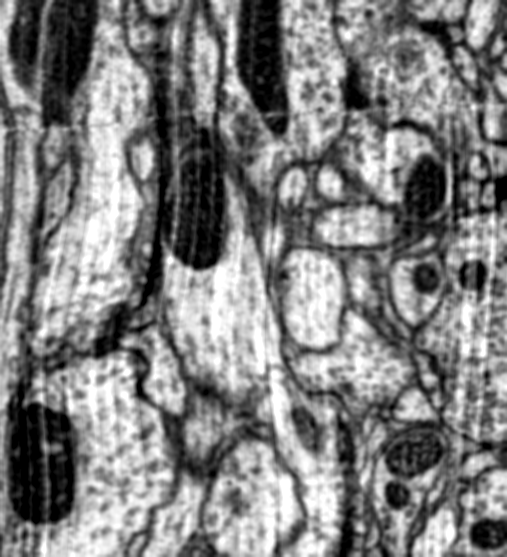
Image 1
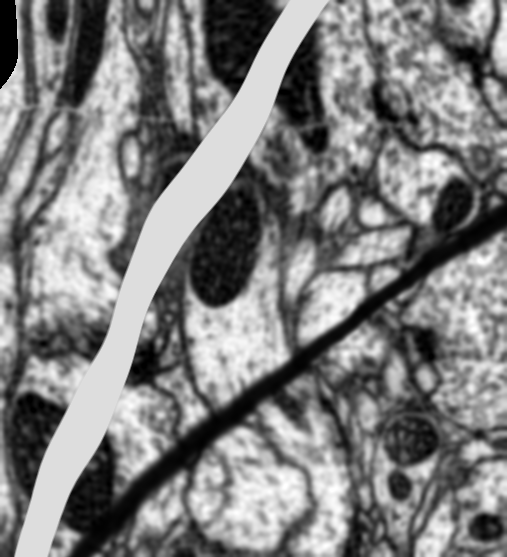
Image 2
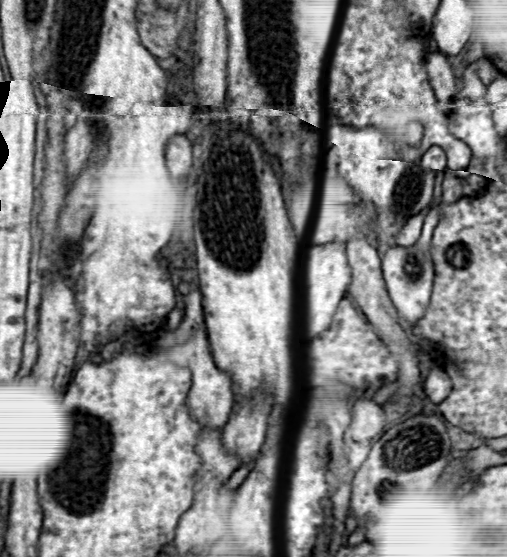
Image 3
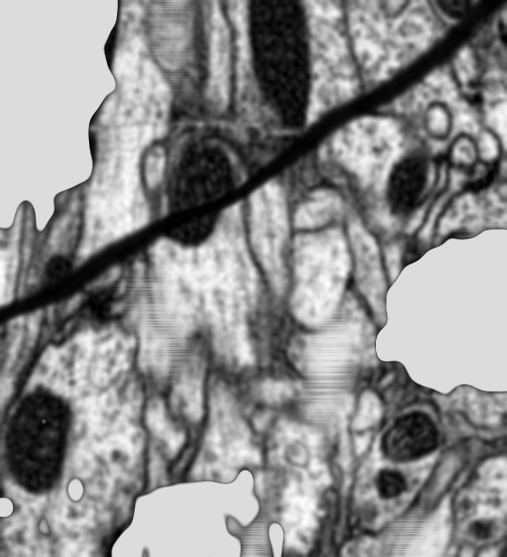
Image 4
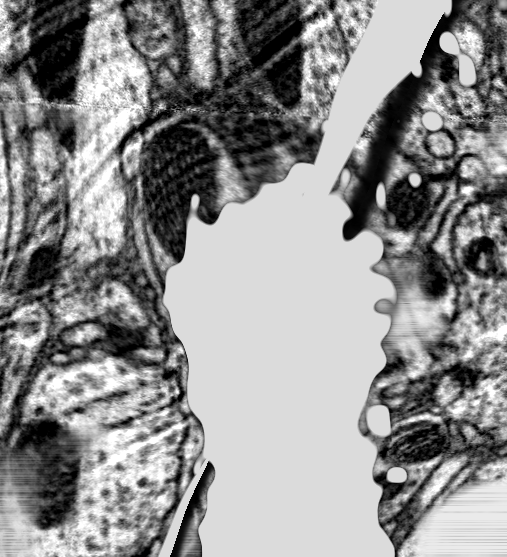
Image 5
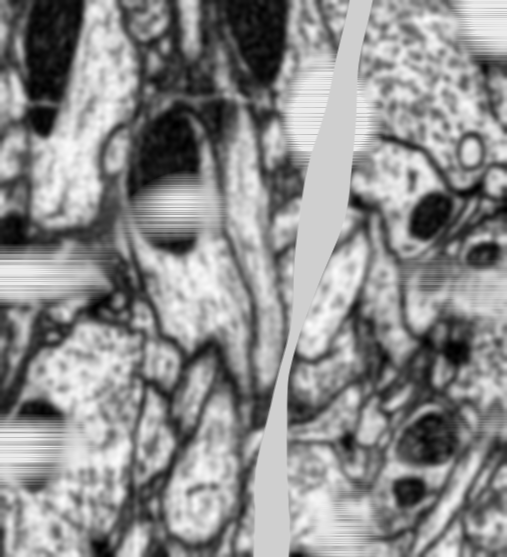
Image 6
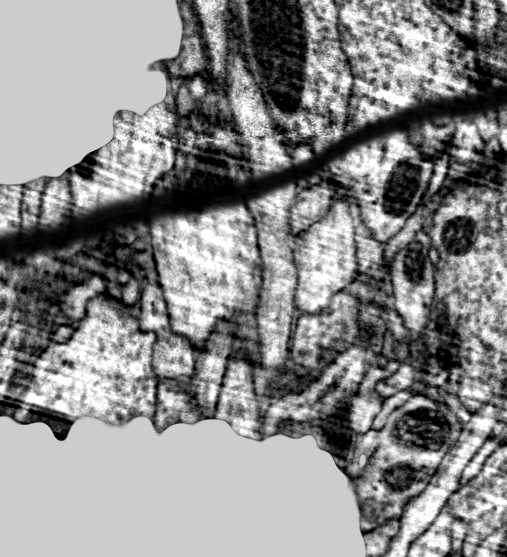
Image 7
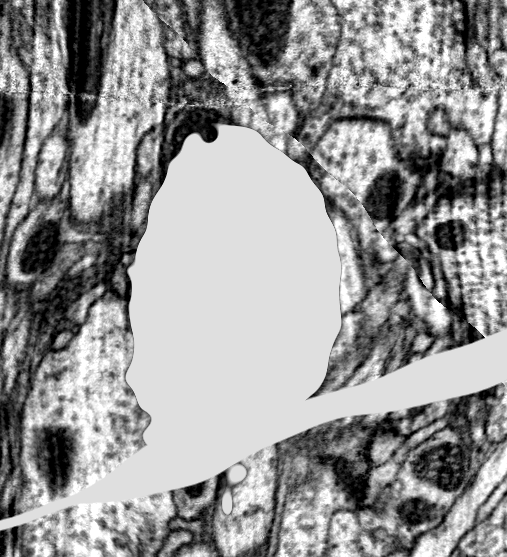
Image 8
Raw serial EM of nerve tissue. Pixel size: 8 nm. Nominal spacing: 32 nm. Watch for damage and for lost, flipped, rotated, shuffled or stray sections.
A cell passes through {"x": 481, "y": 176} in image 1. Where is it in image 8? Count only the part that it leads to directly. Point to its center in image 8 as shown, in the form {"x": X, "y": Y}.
{"x": 461, "y": 160}

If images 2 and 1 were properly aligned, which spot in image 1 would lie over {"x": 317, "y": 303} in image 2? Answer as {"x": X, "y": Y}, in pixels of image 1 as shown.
{"x": 300, "y": 283}

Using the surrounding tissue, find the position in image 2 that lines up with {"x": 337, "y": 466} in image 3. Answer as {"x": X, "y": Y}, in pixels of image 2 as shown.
{"x": 355, "y": 456}

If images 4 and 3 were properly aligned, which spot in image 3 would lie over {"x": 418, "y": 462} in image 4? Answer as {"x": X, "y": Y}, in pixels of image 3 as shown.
{"x": 422, "y": 471}

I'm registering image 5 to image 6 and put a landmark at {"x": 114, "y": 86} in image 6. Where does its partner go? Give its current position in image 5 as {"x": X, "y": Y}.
{"x": 126, "y": 94}

